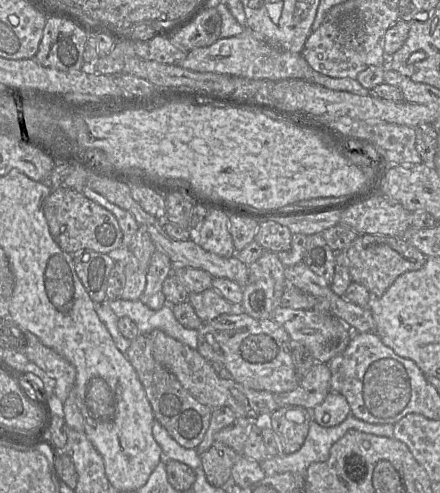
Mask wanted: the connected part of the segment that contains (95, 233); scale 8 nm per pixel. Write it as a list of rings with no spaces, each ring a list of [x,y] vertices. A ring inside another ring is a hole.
[[[72,188],[53,190],[44,202],[44,215],[53,239],[70,255],[83,250],[108,254],[122,245],[123,233],[116,217]]]

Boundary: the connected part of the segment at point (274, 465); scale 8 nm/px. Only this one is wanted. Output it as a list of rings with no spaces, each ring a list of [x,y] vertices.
[[[351,413],[339,425],[322,427],[311,420],[308,435],[302,447],[295,453],[267,457],[260,464],[266,476],[294,472],[306,474],[310,464],[329,459],[331,447],[349,430],[393,438],[393,424],[371,424],[357,419]]]

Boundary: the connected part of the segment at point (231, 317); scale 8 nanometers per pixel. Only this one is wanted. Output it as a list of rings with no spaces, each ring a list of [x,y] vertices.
[[[234,307],[232,314],[223,314],[212,321],[203,323],[198,329],[197,350],[209,362],[222,363],[230,372],[232,379],[243,386],[280,394],[290,392],[299,385],[291,352],[292,342],[286,330],[272,319],[256,319]]]

